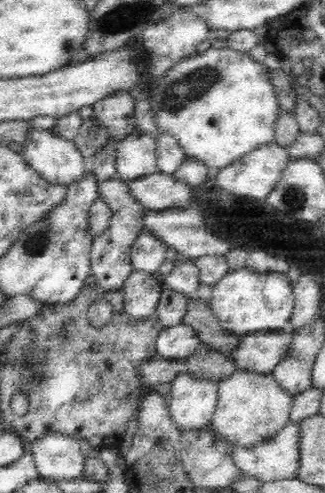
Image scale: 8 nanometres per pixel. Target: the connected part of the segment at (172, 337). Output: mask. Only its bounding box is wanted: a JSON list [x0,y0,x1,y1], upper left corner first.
[153,323,200,360]

